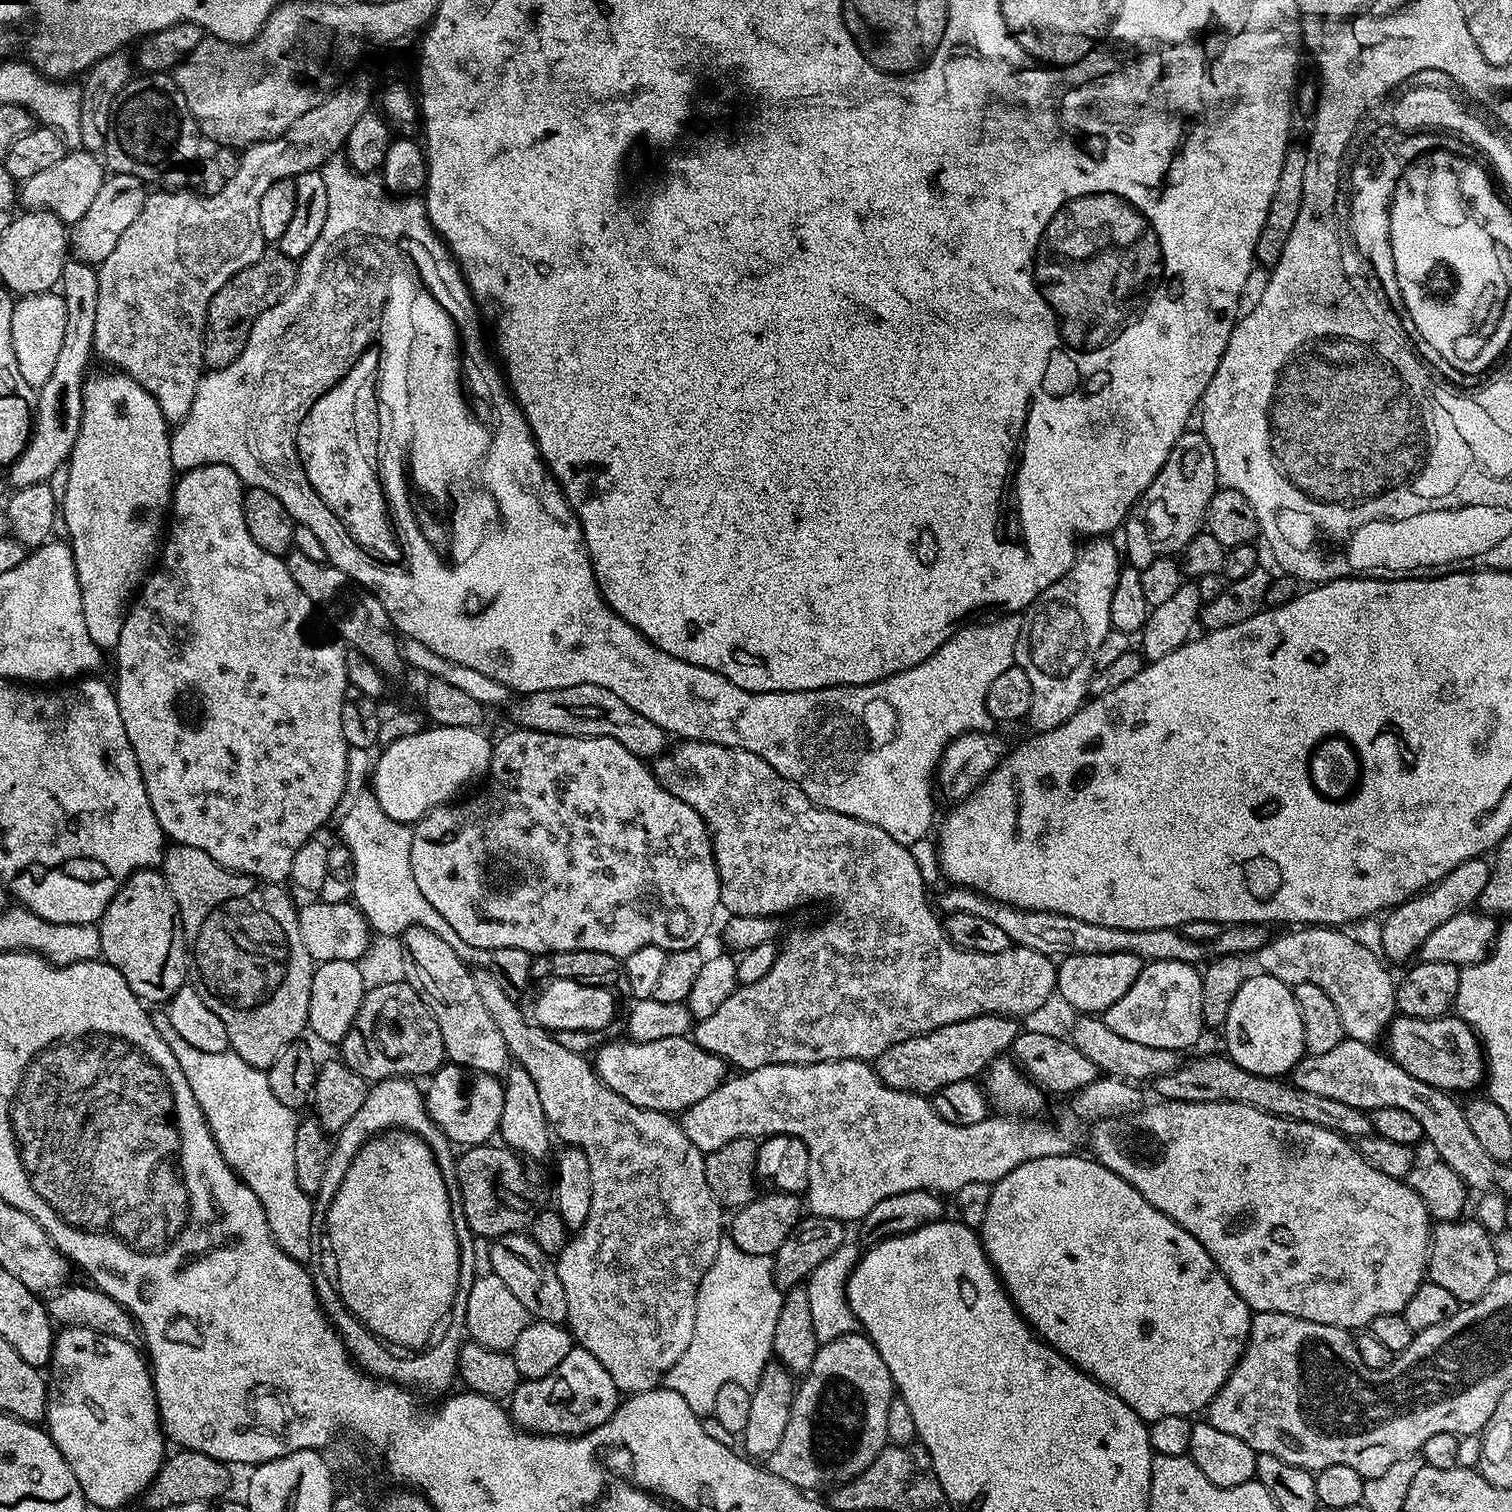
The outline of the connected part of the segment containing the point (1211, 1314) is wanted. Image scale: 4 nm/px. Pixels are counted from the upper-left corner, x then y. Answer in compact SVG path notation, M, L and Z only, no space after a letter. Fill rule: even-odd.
M1076 1155L1051 1156L1022 1162L1022 1166L1010 1170L1010 1174L992 1185L990 1204L986 1206L986 1216L978 1229L984 1253L1000 1275L1000 1283L1008 1291L1008 1297L1014 1302L1016 1311L1027 1322L1028 1327L1045 1344L1061 1352L1075 1368L1081 1368L1103 1388L1110 1389L1118 1398L1122 1398L1122 1402L1126 1402L1126 1406L1130 1406L1130 1410L1134 1410L1141 1421L1151 1422L1170 1414L1195 1417L1195 1412L1203 1413L1207 1409L1218 1390L1222 1390L1226 1378L1230 1378L1236 1363L1240 1361L1240 1355L1248 1344L1254 1313L1234 1290L1234 1286L1230 1286L1222 1270L1218 1270L1214 1258L1206 1254L1206 1246L1202 1246L1202 1242L1198 1242L1194 1234L1182 1230L1182 1226L1166 1218L1162 1210L1154 1210L1154 1206L1150 1206L1150 1202L1146 1202L1146 1198L1142 1198L1142 1194L1138 1194L1138 1190L1134 1190L1130 1182L1126 1182L1126 1178L1118 1178L1114 1170L1102 1166L1094 1158Z

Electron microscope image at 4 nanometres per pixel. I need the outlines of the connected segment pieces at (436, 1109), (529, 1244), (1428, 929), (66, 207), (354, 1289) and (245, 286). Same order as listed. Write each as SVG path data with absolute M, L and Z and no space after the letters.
M448 1062L432 1073L427 1084L426 1107L428 1115L448 1135L453 1145L487 1144L499 1133L504 1086L497 1077L483 1074L471 1076L459 1064Z
M531 1235L498 1236L491 1241L489 1250L489 1266L491 1275L502 1278L506 1287L526 1306L529 1317L538 1320L549 1320L555 1324L564 1324L568 1318L566 1310L566 1290L562 1290L562 1278L558 1278L558 1270L553 1257L547 1256L532 1241Z
M1487 859L1467 860L1450 870L1450 874L1443 876L1437 884L1433 884L1419 896L1411 896L1406 902L1396 905L1383 917L1385 920L1380 928L1379 951L1389 961L1411 961L1419 953L1426 938L1430 938L1430 934L1434 934L1434 930L1438 930L1442 922L1454 918L1454 914L1469 911L1479 901L1482 890L1486 890L1486 882L1490 882L1491 873L1492 865Z
M68 150L56 165L34 174L34 178L22 181L18 188L18 200L21 205L24 203L25 209L52 212L65 225L71 226L78 222L78 218L82 218L82 214L86 214L86 210L90 210L105 179L106 168L97 153Z
M389 1130L373 1136L362 1145L358 1154L350 1162L350 1170L346 1170L346 1178L342 1178L330 1202L327 1218L328 1237L330 1246L334 1250L334 1258L338 1258L338 1290L342 1302L362 1321L372 1336L400 1350L420 1350L433 1339L432 1331L436 1327L437 1331L445 1323L449 1315L447 1312L451 1310L452 1303L456 1300L456 1291L460 1288L460 1240L456 1237L456 1224L452 1221L454 1200L453 1197L452 1200L448 1197L448 1192L450 1192L450 1186L444 1181L444 1171L438 1166L432 1147L417 1133L407 1130Z
M272 246L262 254L262 258L258 258L258 262L238 270L238 274L230 277L218 294L214 294L204 323L204 363L209 369L230 366L230 362L242 354L254 322L291 290L297 271L297 261L282 254L279 247Z

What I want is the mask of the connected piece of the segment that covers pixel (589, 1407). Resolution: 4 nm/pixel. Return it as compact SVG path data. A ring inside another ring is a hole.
M573 1346L555 1370L546 1378L524 1380L510 1398L510 1415L517 1428L541 1436L583 1436L602 1426L614 1414L622 1399L614 1386L614 1378L606 1374L602 1362L590 1350Z

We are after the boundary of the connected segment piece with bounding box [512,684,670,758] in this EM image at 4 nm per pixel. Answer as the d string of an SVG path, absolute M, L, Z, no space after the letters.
M579 684L578 686L566 686L565 688L555 688L554 690L542 690L541 692L530 692L519 697L520 700L513 710L512 716L516 719L514 722L516 728L529 728L535 732L545 732L546 734L558 734L559 736L601 736L602 738L614 738L614 742L622 742L622 746L626 746L626 750L630 750L630 754L641 758L655 758L661 756L669 747L670 736L662 730L662 726L658 726L654 722L650 722L650 718L642 718L642 714L638 714L638 710L630 710L630 706L626 706L626 702L622 702L622 698L618 698L618 694L614 694L611 690L606 690L602 686L594 686L593 684Z

